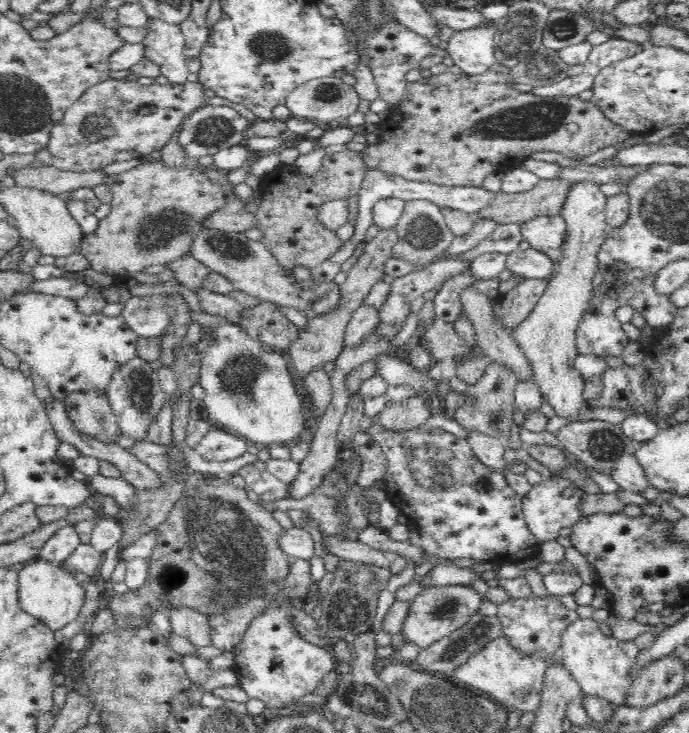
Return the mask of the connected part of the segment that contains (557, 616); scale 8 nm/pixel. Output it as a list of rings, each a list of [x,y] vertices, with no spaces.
[[[532,594],[528,598],[510,597],[506,602],[498,605],[497,616],[504,626],[505,637],[512,642],[513,646],[522,649],[524,653],[536,651],[548,662],[552,656],[558,656],[562,630],[579,618],[575,611],[568,610],[564,606],[560,596],[552,594],[546,594],[546,596]]]

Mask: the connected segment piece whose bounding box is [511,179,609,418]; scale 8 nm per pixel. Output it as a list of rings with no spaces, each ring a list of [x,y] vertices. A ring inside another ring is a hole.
[[[584,179],[583,181],[575,182],[568,189],[563,202],[564,206],[562,206],[559,215],[564,219],[565,234],[560,258],[556,260],[557,269],[550,277],[544,294],[536,303],[528,318],[511,333],[512,338],[522,349],[523,354],[528,359],[528,363],[530,363],[530,367],[532,367],[533,380],[540,387],[544,400],[554,407],[555,414],[564,418],[575,418],[580,414],[581,407],[585,408],[584,378],[575,369],[575,361],[578,356],[575,332],[588,308],[588,304],[594,298],[592,280],[594,280],[594,274],[598,273],[598,253],[609,230],[605,216],[606,203],[607,197],[602,193],[600,184],[597,182]]]

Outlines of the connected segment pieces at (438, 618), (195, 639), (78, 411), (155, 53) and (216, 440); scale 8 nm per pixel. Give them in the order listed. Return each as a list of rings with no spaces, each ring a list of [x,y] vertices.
[[[430,586],[424,588],[416,598],[412,598],[408,616],[402,622],[401,634],[406,643],[416,644],[424,650],[465,626],[474,614],[478,614],[482,603],[480,594],[471,586]]]
[[[172,609],[169,618],[174,635],[198,648],[213,646],[209,617],[191,609]]]
[[[72,393],[63,403],[67,417],[81,433],[109,443],[120,436],[106,394]]]
[[[152,18],[147,24],[146,37],[141,42],[144,47],[143,58],[157,64],[161,76],[166,76],[170,85],[184,85],[190,71],[183,51],[185,36],[181,25],[161,18]]]
[[[212,428],[195,448],[208,460],[226,460],[236,458],[247,450],[245,438],[234,437],[223,429]]]

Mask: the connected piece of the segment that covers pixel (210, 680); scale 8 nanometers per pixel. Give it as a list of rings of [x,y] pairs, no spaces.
[[[191,654],[183,655],[183,663],[186,672],[190,675],[190,680],[202,693],[212,693],[216,688],[239,684],[234,668],[216,671],[208,662]]]

